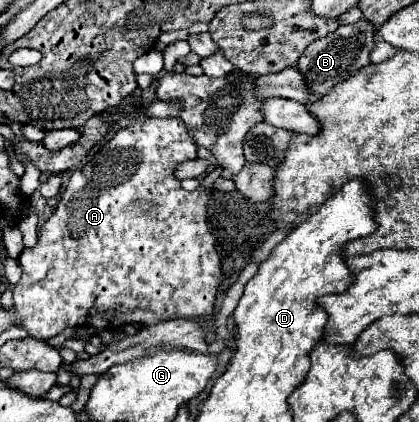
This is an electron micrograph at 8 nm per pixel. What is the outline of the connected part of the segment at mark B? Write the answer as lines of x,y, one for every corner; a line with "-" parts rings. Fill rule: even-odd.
360,19
358,23
352,23
352,25
342,25
342,27
338,27
336,33
310,43
304,51
304,55
300,57
298,67
300,67
300,71
304,71
304,75
308,75
308,89
312,91
312,95
316,95
316,99
320,99
336,83
348,79
350,75
354,75
356,71
366,67
370,63
372,47
374,47
374,25
366,19

